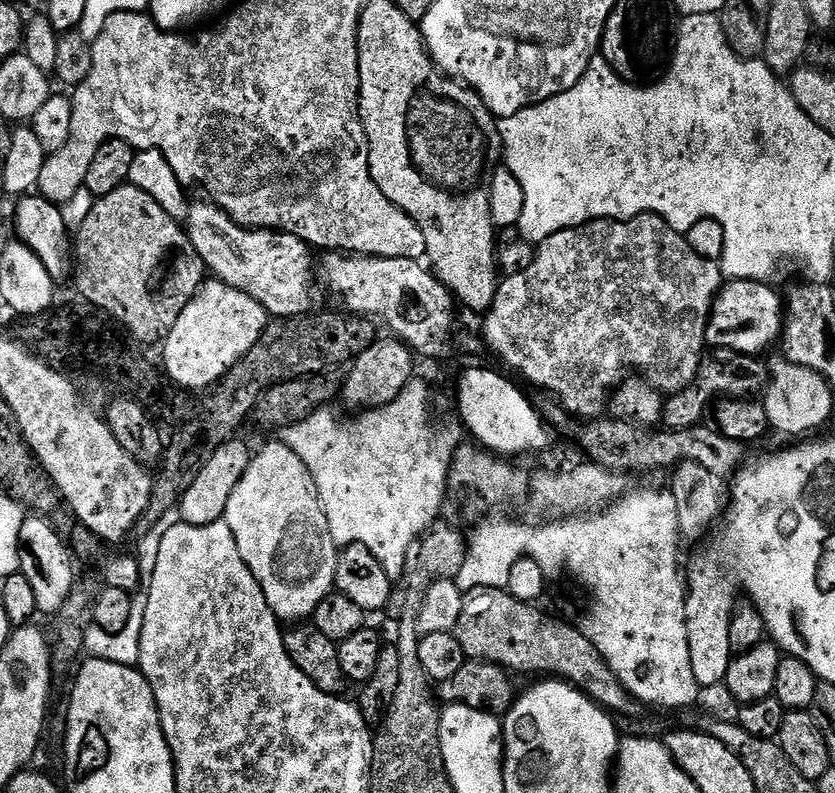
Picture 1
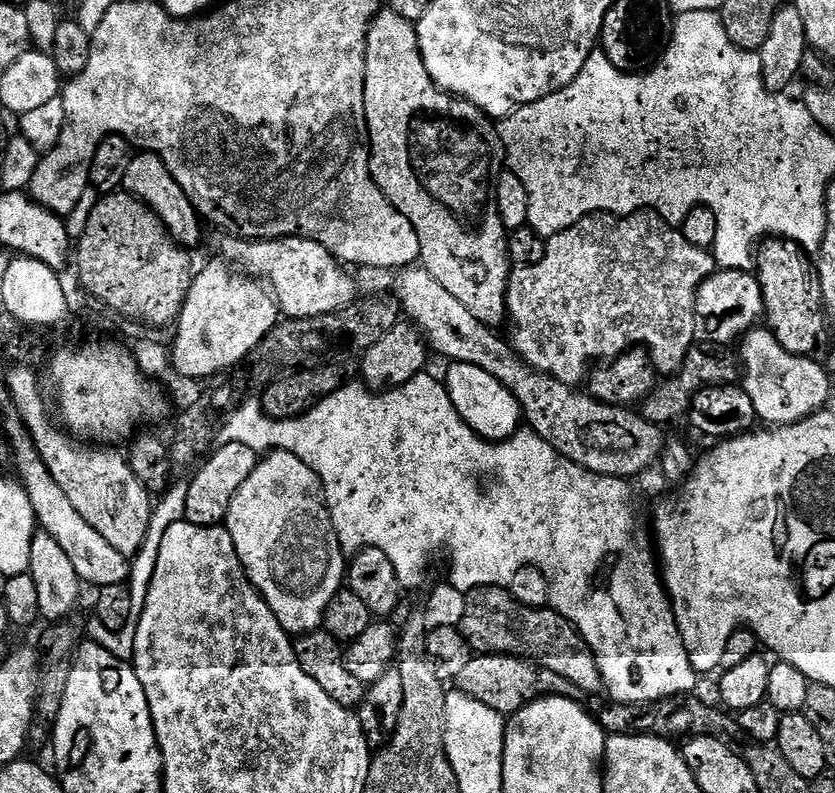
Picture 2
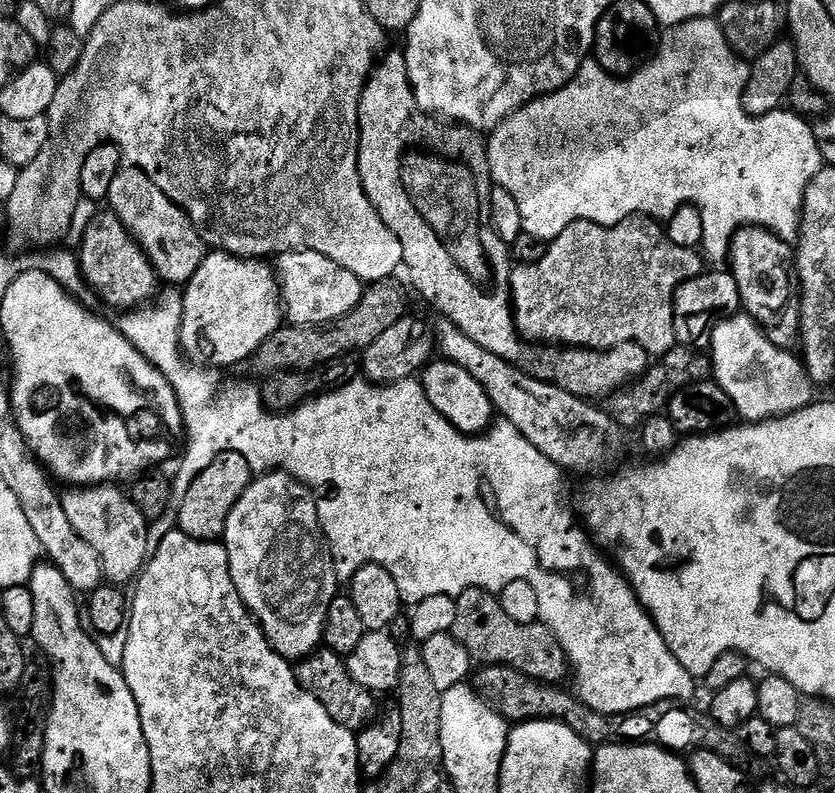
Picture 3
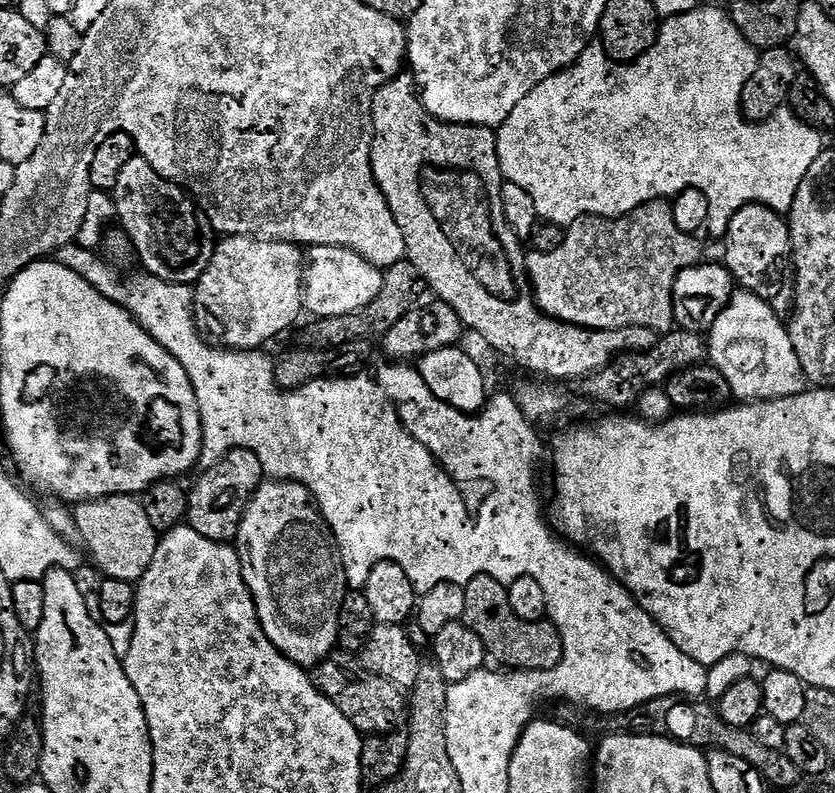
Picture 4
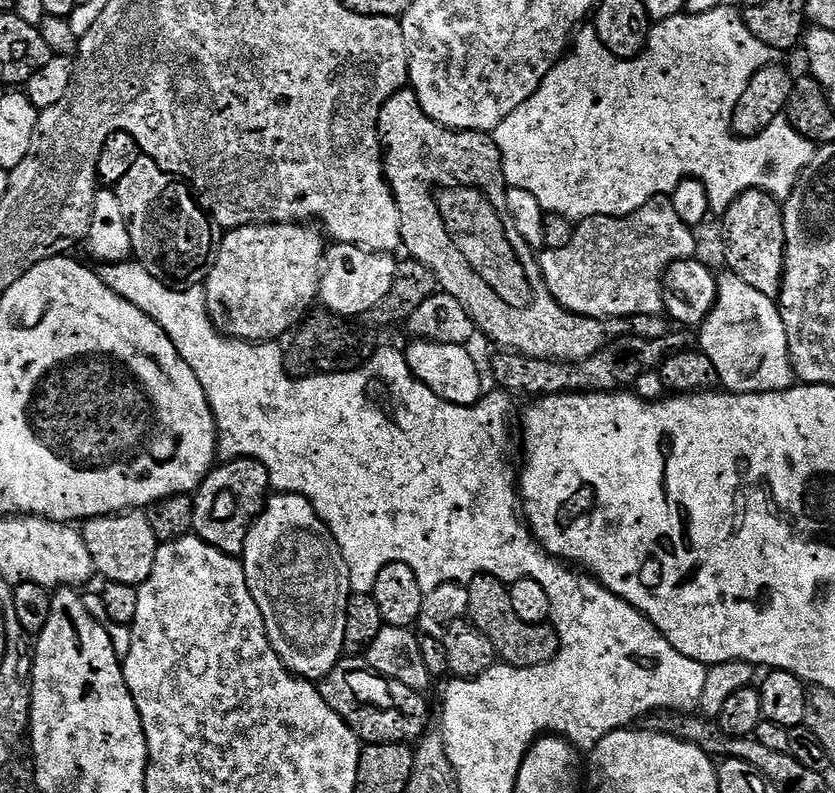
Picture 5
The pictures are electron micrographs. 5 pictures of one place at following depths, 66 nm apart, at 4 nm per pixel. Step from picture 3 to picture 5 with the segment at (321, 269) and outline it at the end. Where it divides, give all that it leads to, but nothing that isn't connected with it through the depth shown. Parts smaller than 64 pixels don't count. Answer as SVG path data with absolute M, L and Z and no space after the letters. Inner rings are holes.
M333 243L325 251L324 266L320 274L319 303L324 303L329 313L341 318L367 317L386 294L396 277L398 260L386 252L371 252L353 244Z

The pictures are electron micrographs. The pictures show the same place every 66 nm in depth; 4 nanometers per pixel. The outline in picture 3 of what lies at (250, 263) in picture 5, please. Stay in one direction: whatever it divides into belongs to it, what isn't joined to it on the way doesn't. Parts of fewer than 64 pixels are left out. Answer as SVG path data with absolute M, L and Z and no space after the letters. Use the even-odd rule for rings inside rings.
M209 251L202 266L193 274L183 289L184 323L190 329L197 328L200 336L212 347L216 360L220 364L240 364L244 359L255 357L262 342L270 338L282 326L282 288L277 277L264 264L243 264L236 256L228 252Z

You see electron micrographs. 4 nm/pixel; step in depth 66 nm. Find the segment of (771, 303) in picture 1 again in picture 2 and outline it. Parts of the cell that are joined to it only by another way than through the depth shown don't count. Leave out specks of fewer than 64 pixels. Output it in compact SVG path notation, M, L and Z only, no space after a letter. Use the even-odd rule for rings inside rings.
M726 268L708 276L696 291L696 319L701 337L716 344L732 344L743 332L748 332L763 317L764 290L761 281L748 270Z

